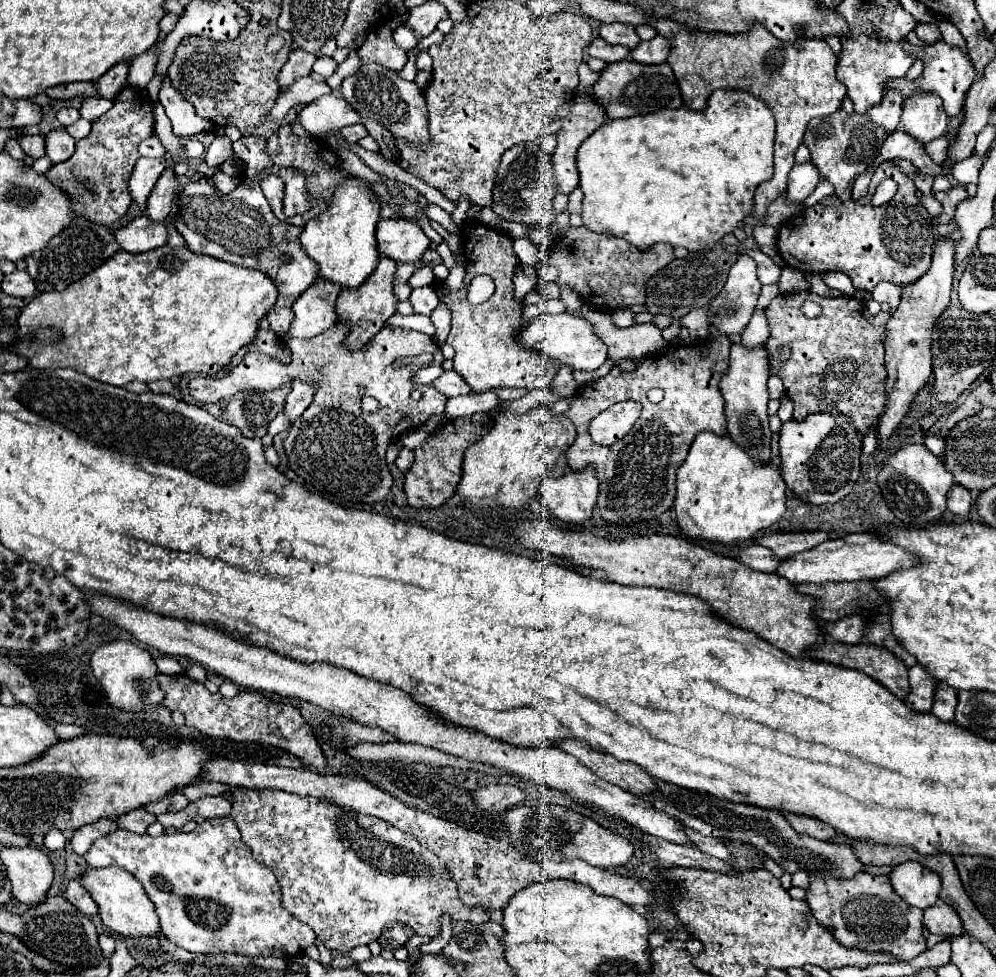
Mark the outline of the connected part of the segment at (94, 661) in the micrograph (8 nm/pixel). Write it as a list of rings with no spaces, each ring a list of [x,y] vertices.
[[[113,640],[101,644],[91,656],[91,668],[95,678],[103,684],[109,704],[123,708],[123,710],[143,710],[149,704],[159,704],[163,700],[163,692],[159,690],[155,676],[157,668],[153,664],[153,656],[149,650],[135,646],[133,642]]]

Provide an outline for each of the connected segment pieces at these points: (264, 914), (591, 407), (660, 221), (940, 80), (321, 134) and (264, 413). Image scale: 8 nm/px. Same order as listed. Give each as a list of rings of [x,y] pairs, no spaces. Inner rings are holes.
[[[209,818],[197,824],[197,828],[189,834],[173,832],[161,834],[157,838],[115,830],[107,834],[107,838],[99,838],[99,842],[95,842],[95,846],[91,846],[87,852],[85,860],[95,868],[119,866],[131,872],[143,884],[147,896],[155,904],[161,930],[167,940],[189,952],[237,952],[251,956],[291,958],[297,952],[301,954],[315,940],[311,926],[299,922],[283,908],[283,896],[277,878],[263,862],[253,858],[251,848],[241,842],[239,828],[231,818]]]
[[[709,336],[709,342],[703,346],[671,346],[663,356],[669,358],[645,358],[635,372],[623,372],[619,368],[613,368],[607,376],[595,380],[593,384],[583,386],[573,398],[571,408],[565,412],[569,420],[577,428],[577,438],[571,448],[567,448],[567,464],[571,470],[579,472],[585,468],[591,468],[595,476],[599,478],[599,496],[597,496],[597,508],[601,510],[601,518],[607,524],[639,524],[649,522],[663,512],[667,512],[673,506],[675,498],[675,472],[687,458],[687,452],[699,432],[713,432],[717,436],[725,436],[725,408],[723,408],[723,396],[719,392],[719,380],[729,368],[729,338],[727,336]],[[651,388],[661,388],[665,392],[665,398],[659,404],[653,404],[647,400],[647,392]],[[615,400],[639,400],[643,404],[643,414],[639,422],[633,426],[633,430],[627,434],[627,438],[615,442],[613,446],[599,446],[589,436],[589,422],[603,412],[607,406],[613,406]]]
[[[719,90],[709,96],[707,110],[693,112],[687,108],[679,110],[659,110],[651,112],[647,116],[633,116],[625,120],[609,120],[601,124],[577,150],[577,170],[579,170],[579,188],[583,190],[583,226],[593,232],[605,232],[611,236],[627,238],[629,244],[633,244],[639,250],[647,250],[657,242],[665,242],[673,248],[683,246],[689,252],[697,252],[703,248],[711,248],[717,240],[721,240],[725,234],[729,234],[745,216],[749,216],[755,208],[753,196],[761,182],[771,180],[773,174],[773,144],[775,144],[775,120],[771,110],[761,102],[759,98],[739,92],[739,90]]]
[[[903,40],[901,44],[903,44],[905,52],[909,52],[915,58],[919,58],[925,64],[923,74],[917,80],[909,80],[909,78],[887,80],[885,90],[897,90],[903,98],[909,98],[911,94],[915,94],[919,90],[921,92],[929,92],[929,94],[937,94],[943,100],[943,108],[945,108],[947,116],[949,118],[957,116],[963,110],[963,98],[965,98],[969,86],[975,82],[975,68],[973,68],[973,64],[965,58],[965,54],[959,48],[949,46],[945,42],[937,42],[933,46],[915,46],[915,44],[909,44],[909,42]]]
[[[337,92],[313,100],[299,114],[299,122],[303,124],[303,128],[317,138],[327,138],[331,132],[341,130],[343,126],[357,124],[361,120],[363,118],[359,118],[359,114],[351,110],[349,102]]]
[[[291,382],[273,392],[239,392],[215,404],[197,404],[211,412],[217,420],[237,426],[247,438],[263,438],[271,418],[275,418],[291,392]]]

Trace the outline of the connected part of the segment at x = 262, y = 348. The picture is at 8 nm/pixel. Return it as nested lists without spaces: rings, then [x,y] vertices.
[[[259,330],[257,338],[241,350],[259,350],[259,352],[269,354],[271,358],[275,358],[277,362],[283,362],[283,364],[289,364],[289,358],[291,358],[287,344],[279,336],[271,334],[271,330]]]

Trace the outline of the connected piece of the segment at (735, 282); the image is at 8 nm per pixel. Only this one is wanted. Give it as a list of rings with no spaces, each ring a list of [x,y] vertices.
[[[741,254],[737,258],[737,262],[733,264],[733,268],[729,270],[729,278],[727,278],[723,290],[719,292],[717,298],[713,298],[709,302],[711,324],[717,326],[725,334],[741,334],[745,330],[751,314],[753,314],[759,290],[761,290],[761,282],[757,278],[757,264],[749,254]]]

